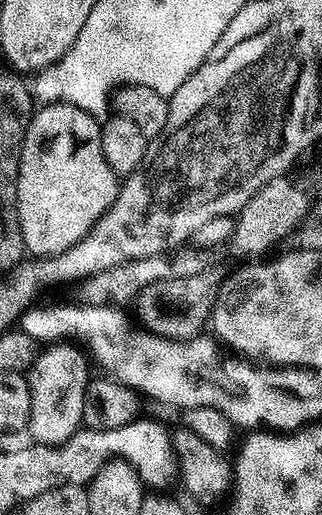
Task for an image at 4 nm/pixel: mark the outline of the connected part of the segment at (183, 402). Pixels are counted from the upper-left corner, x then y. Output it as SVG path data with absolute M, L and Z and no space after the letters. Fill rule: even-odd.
M56 304L53 308L36 307L30 306L21 313L19 331L37 342L60 342L65 338L89 340L96 347L97 362L109 368L117 381L128 389L146 392L164 404L173 404L180 410L213 407L244 430L295 430L296 420L300 420L300 412L304 412L304 404L292 400L292 390L260 384L252 371L248 372L253 365L225 354L211 335L197 334L188 339L171 340L140 326L132 328L133 321L130 316L128 321L124 313L127 311L116 306L70 308Z

